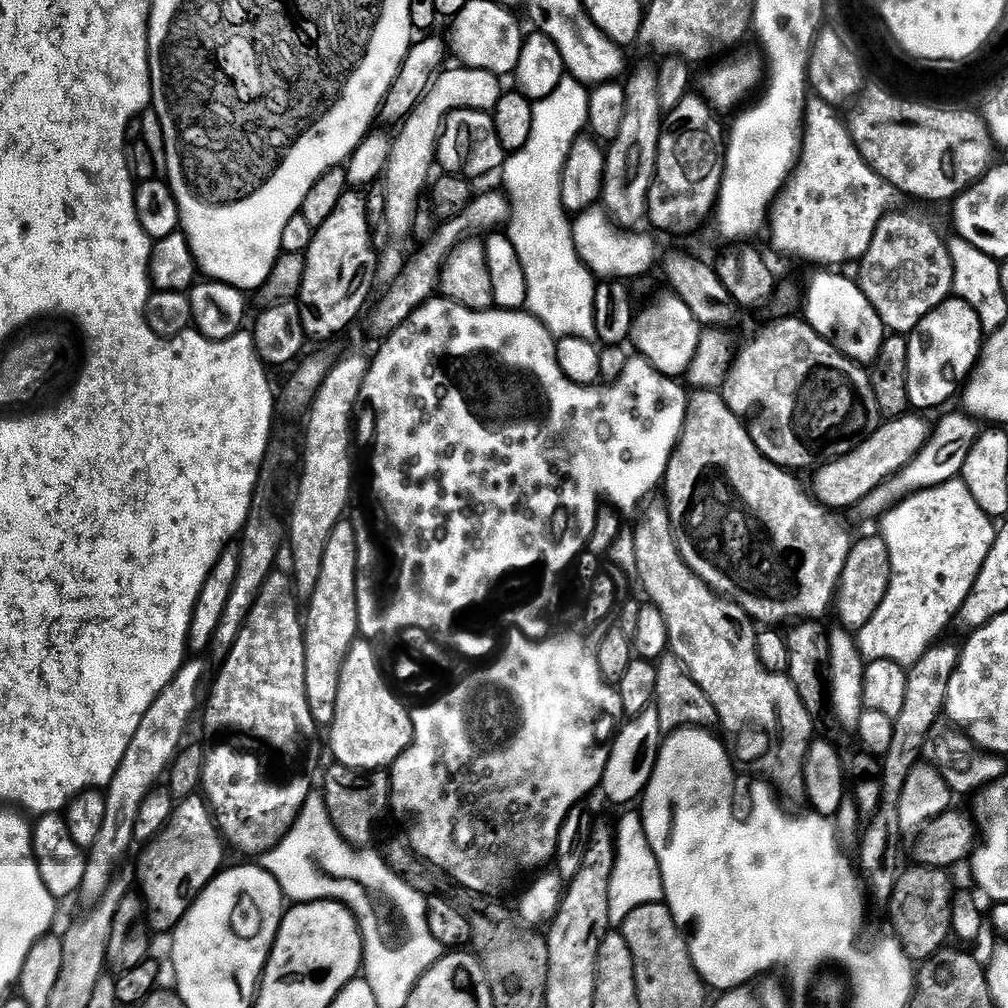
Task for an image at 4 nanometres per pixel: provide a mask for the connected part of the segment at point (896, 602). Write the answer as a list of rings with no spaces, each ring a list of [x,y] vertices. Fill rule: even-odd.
[[[960,478],[922,489],[901,500],[884,515],[882,537],[889,551],[892,577],[880,611],[862,632],[865,661],[893,660],[903,666],[912,666],[924,655],[916,644],[908,644],[908,640],[916,640],[916,636],[904,636],[904,616],[916,616],[916,608],[944,608],[944,596],[948,596],[944,572],[952,572],[956,560],[964,560],[968,544],[972,544],[972,552],[984,544],[984,552],[990,554],[998,529],[991,519],[993,517],[977,504],[971,490]],[[886,612],[892,612],[892,628],[884,617]]]

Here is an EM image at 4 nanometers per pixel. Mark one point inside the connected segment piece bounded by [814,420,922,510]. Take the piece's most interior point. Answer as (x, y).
(842, 483)

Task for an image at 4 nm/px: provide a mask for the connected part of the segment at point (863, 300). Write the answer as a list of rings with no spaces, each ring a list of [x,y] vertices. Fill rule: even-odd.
[[[820,270],[816,277],[806,284],[806,299],[802,304],[802,312],[808,325],[825,338],[831,338],[842,355],[857,365],[871,365],[880,355],[880,348],[886,339],[884,323],[876,307],[866,298],[863,287],[844,276],[835,276],[835,271]]]

